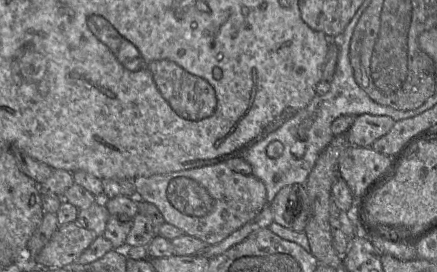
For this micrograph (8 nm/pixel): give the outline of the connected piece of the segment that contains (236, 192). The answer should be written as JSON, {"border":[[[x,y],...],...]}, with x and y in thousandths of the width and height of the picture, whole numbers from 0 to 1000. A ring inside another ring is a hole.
{"border":[[[517,596],[387,640],[316,651],[302,662],[307,724],[355,754],[373,790],[378,820],[391,824],[476,901],[494,901],[590,790],[611,746],[604,673],[581,643],[556,643],[526,621]]]}

